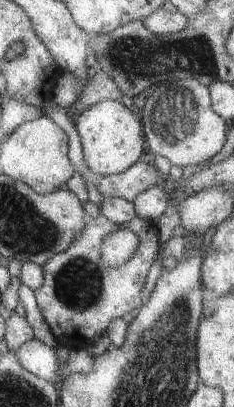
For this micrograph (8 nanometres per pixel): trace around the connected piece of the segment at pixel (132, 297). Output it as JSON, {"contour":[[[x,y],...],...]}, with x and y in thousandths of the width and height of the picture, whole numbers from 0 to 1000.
{"contour":[[[368,523],[359,541],[368,560],[325,580],[316,600],[188,649],[188,703],[154,715],[167,759],[222,821],[274,840],[308,835],[308,845],[333,853],[385,850],[419,821],[453,821],[479,786],[551,784],[624,744],[607,713],[684,619],[675,555],[585,533],[538,553],[598,585],[581,624],[530,654],[470,658],[436,639],[436,590],[526,555],[479,550],[436,523],[410,536]]]}

